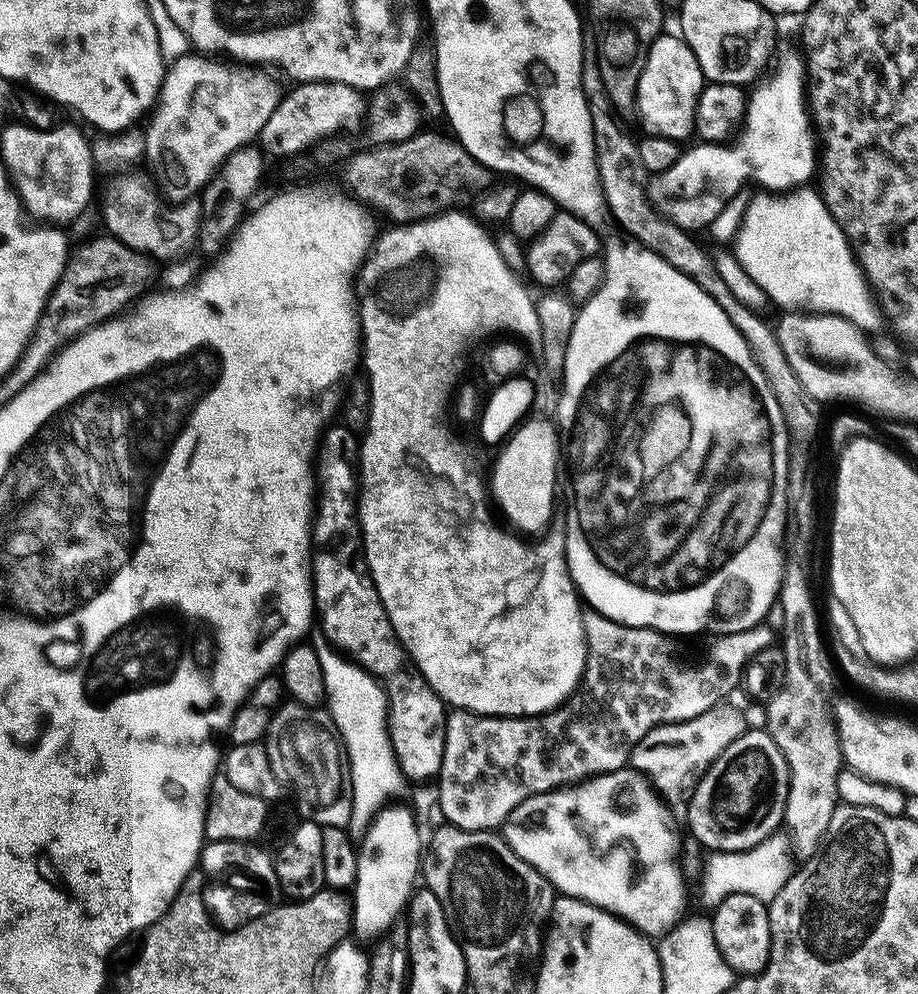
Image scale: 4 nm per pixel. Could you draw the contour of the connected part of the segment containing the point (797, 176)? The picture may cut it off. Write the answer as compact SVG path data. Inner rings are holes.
M783 48L779 49L771 71L751 89L753 92L750 92L746 100L742 127L735 139L731 142L696 142L689 152L688 149L681 151L678 162L674 162L670 170L655 173L649 179L646 187L650 202L657 212L661 212L667 220L674 222L678 227L685 230L707 229L718 214L721 214L726 204L748 186L744 184L750 183L751 180L761 184L764 187L761 189L780 194L785 190L796 190L807 185L808 179L815 174L818 136L810 119L809 105L806 103L806 60L803 55L796 56L794 49Z

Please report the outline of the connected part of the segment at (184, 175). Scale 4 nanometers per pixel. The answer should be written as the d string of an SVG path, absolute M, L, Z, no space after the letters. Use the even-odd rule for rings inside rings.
M189 54L165 71L160 98L145 131L146 163L152 167L151 179L164 200L188 200L192 195L203 193L226 158L239 148L249 147L259 137L262 126L266 126L266 118L270 118L278 106L281 91L277 91L266 77L259 76L256 73L259 71L244 66L230 68L226 64L229 63L219 62L208 54Z

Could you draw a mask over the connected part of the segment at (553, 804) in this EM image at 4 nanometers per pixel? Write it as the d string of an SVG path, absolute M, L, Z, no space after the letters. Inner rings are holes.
M625 766L613 772L603 772L602 775L590 780L581 781L578 785L569 786L565 789L557 789L554 792L538 794L526 798L517 808L505 818L502 825L504 841L530 866L534 866L543 876L552 883L553 889L561 896L573 896L584 900L587 904L594 904L604 908L614 916L627 921L628 924L639 929L649 938L659 938L680 923L684 912L684 876L680 873L680 864L676 861L676 851L680 848L680 840L676 837L676 824L672 821L673 809L668 807L659 797L656 790L648 783L645 777L631 767Z

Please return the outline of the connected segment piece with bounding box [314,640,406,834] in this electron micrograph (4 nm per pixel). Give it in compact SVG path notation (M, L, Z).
M324 640L315 641L314 647L318 662L322 662L326 705L332 711L330 720L352 764L352 817L348 828L353 833L363 834L368 823L392 798L390 796L400 787L405 787L406 781L388 737L388 698L380 681L329 644Z

